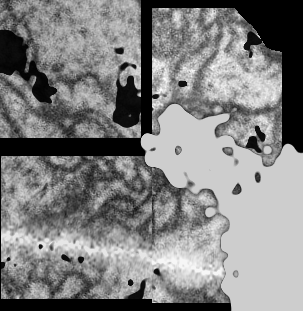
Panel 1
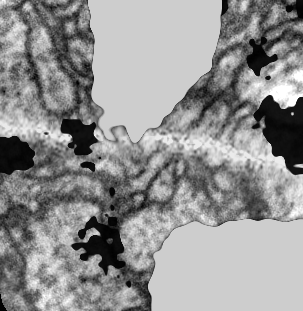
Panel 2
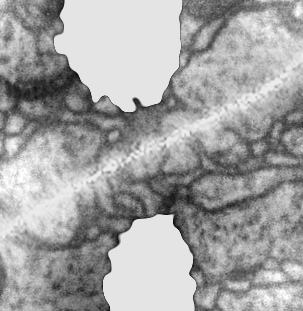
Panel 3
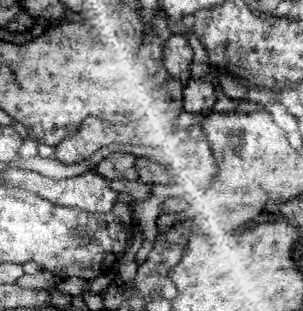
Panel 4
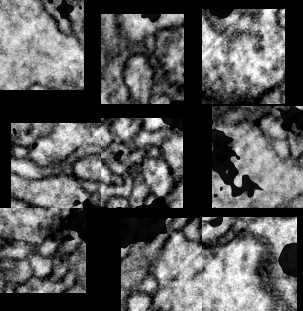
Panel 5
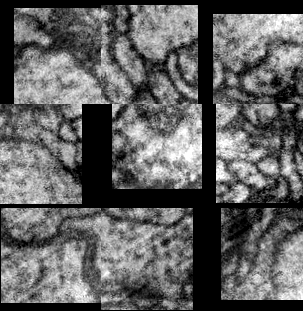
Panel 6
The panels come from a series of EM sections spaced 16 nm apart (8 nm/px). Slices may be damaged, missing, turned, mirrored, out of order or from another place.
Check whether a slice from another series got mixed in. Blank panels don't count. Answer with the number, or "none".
none

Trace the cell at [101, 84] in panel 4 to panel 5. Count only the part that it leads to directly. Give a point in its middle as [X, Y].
[0, 52]

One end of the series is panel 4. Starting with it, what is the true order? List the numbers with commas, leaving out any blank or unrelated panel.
4, 5, 1, 3, 2, 6

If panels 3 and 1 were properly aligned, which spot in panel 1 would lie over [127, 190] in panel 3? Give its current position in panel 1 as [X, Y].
[129, 196]

